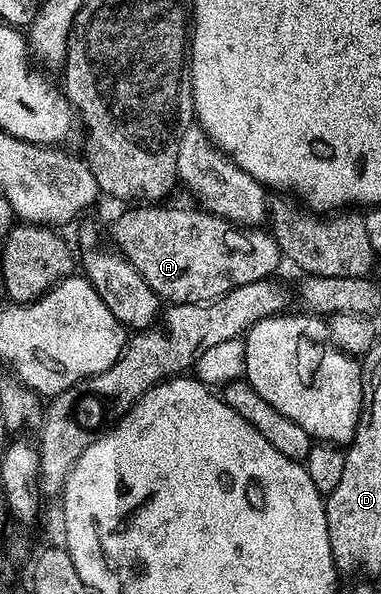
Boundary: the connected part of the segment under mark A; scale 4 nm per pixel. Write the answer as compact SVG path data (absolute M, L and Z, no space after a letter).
M162 206L127 207L130 209L111 226L110 232L118 251L163 301L206 304L236 290L236 286L273 277L278 263L283 263L278 243L261 227L244 228L197 207L158 207Z

